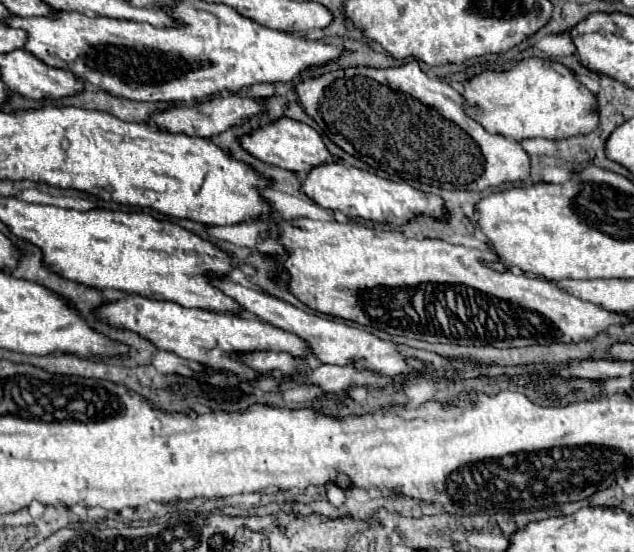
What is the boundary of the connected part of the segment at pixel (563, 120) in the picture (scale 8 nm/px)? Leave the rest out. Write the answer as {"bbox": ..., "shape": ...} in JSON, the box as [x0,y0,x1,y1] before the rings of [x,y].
{"bbox":[461,57,597,139],"shape":[[[529,57],[519,61],[517,65],[513,65],[509,71],[481,71],[477,75],[473,75],[471,79],[463,81],[463,91],[461,91],[465,105],[463,111],[467,113],[467,117],[475,119],[477,123],[481,123],[489,133],[497,133],[503,135],[507,139],[529,139],[529,137],[545,137],[545,139],[567,139],[571,135],[579,135],[579,133],[589,133],[597,127],[597,115],[591,113],[591,109],[595,107],[595,95],[579,85],[573,79],[573,73],[563,67],[557,61],[551,59],[539,59],[539,57]]]}

